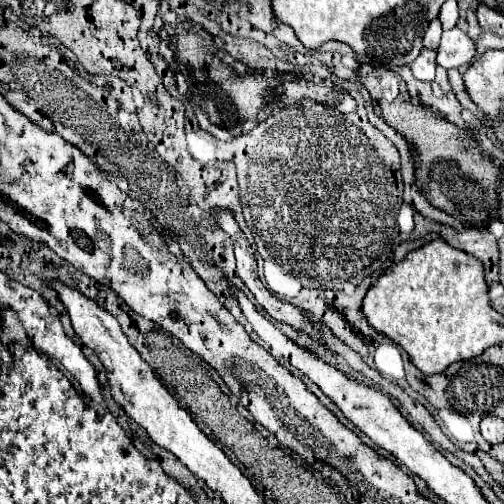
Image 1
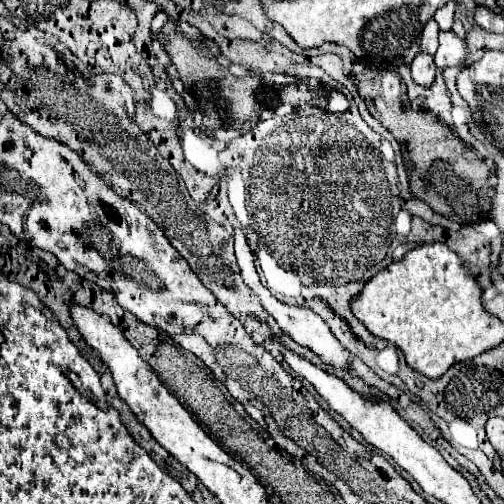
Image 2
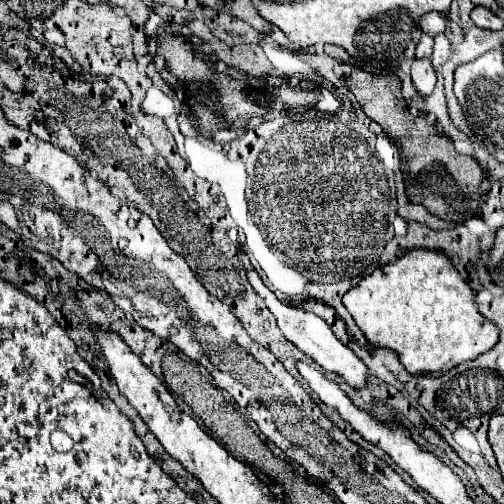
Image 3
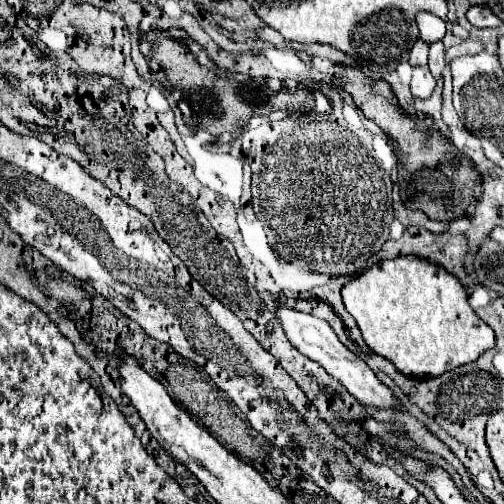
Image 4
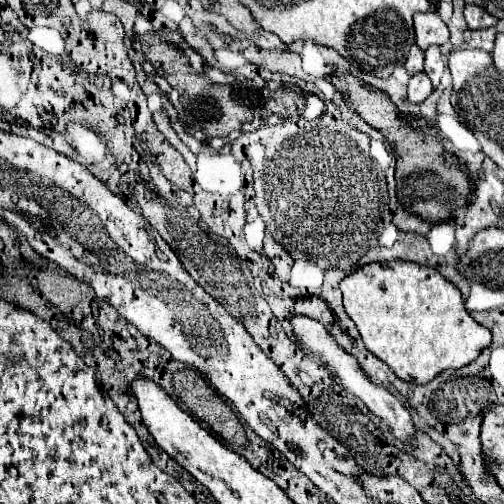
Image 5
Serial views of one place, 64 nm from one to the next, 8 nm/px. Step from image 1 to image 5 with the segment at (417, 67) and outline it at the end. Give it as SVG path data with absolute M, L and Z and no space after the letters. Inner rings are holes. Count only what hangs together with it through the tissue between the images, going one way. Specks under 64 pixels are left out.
M424 72L412 76L412 80L408 84L408 100L412 104L424 102L430 96L430 92L432 92L432 84L430 84L428 76L424 76Z

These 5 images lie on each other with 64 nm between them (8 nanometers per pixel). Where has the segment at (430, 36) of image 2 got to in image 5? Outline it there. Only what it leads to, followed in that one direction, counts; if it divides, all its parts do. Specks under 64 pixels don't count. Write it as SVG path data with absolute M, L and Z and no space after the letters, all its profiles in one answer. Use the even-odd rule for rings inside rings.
M412 46L410 48L410 52L408 52L408 58L406 58L406 70L408 70L408 74L410 76L414 76L414 74L418 74L418 72L422 72L422 66L424 66L424 54L420 52L420 48L416 48L416 46Z

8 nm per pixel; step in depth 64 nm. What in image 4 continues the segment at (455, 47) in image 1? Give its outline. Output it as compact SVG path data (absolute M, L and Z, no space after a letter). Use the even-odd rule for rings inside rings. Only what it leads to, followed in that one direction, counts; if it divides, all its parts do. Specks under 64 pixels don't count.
M436 42L430 46L430 56L428 56L428 68L432 72L432 76L438 80L442 76L442 70L446 66L446 60L444 60L444 44L442 42Z

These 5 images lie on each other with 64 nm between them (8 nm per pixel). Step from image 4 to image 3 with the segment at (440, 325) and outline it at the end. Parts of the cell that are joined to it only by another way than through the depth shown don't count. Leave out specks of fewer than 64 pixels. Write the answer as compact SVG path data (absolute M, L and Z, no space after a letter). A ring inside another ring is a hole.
M406 252L362 278L342 302L366 340L376 348L396 352L410 374L440 376L462 362L476 360L498 342L498 328L474 306L474 290L436 252Z

